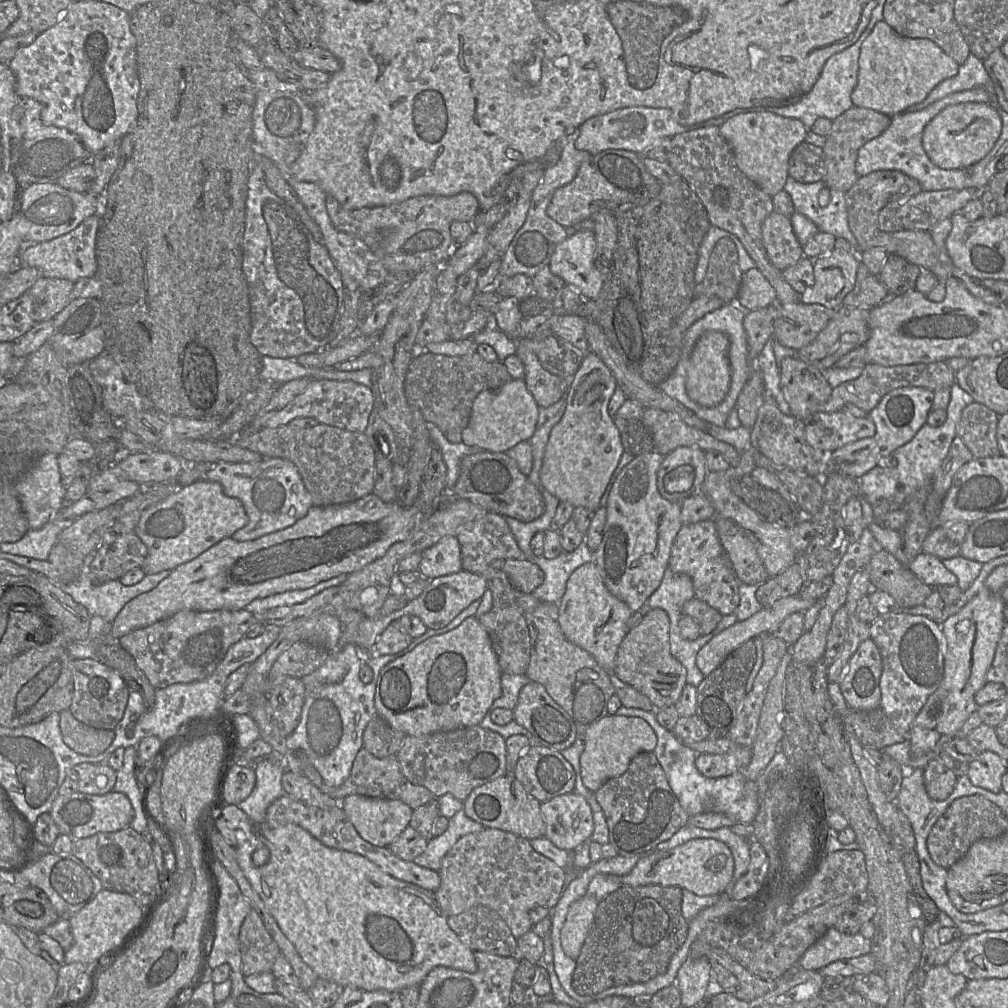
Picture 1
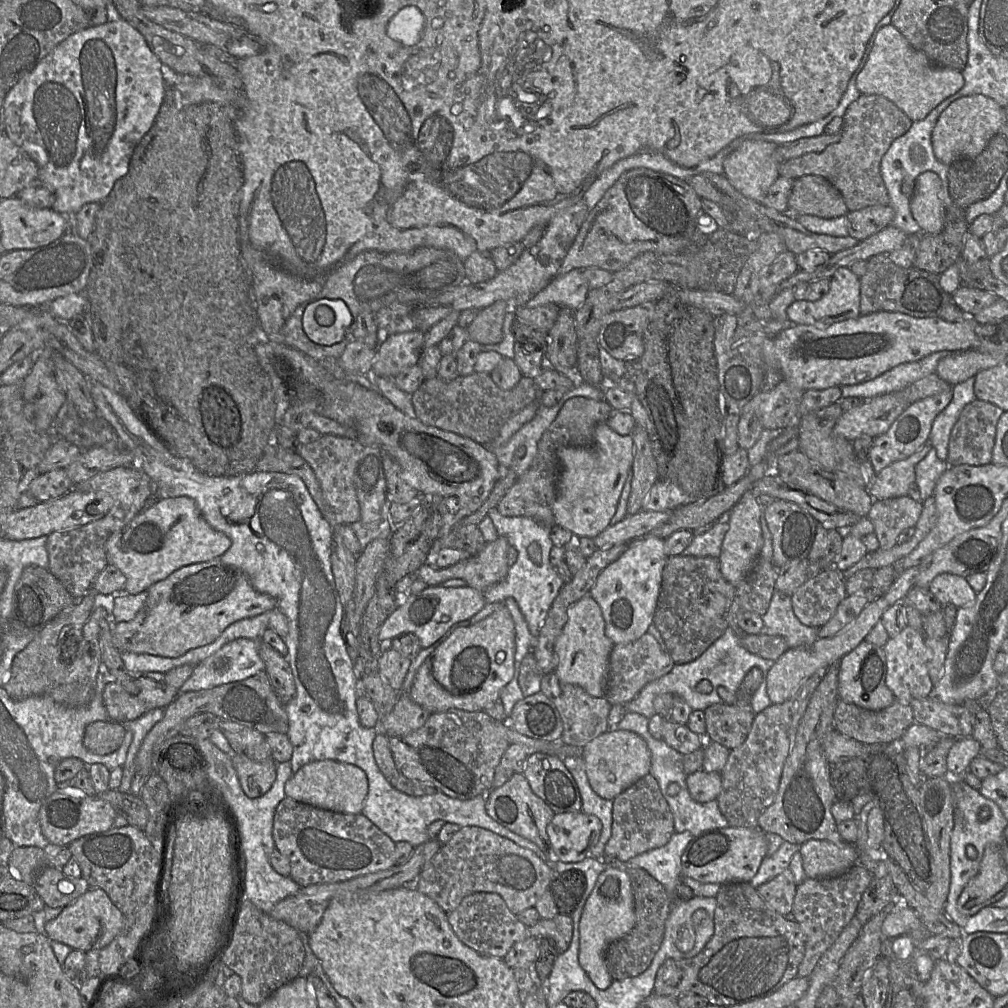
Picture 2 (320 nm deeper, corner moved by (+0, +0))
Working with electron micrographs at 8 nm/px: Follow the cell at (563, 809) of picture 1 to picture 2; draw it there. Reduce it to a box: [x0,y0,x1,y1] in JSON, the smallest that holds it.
[546,810,602,863]

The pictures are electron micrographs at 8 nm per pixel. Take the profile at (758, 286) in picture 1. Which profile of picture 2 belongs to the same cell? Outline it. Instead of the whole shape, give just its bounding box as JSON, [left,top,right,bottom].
[787,267,861,328]

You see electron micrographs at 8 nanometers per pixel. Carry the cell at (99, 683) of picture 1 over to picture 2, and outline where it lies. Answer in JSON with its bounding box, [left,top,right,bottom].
[103,678,179,721]

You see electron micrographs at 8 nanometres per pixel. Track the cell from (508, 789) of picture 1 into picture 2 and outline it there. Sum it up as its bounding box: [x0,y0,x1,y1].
[486,773,560,863]

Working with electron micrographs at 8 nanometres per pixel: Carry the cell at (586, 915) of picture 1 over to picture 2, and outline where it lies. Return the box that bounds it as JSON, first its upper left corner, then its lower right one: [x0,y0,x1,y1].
[578,867,635,990]

